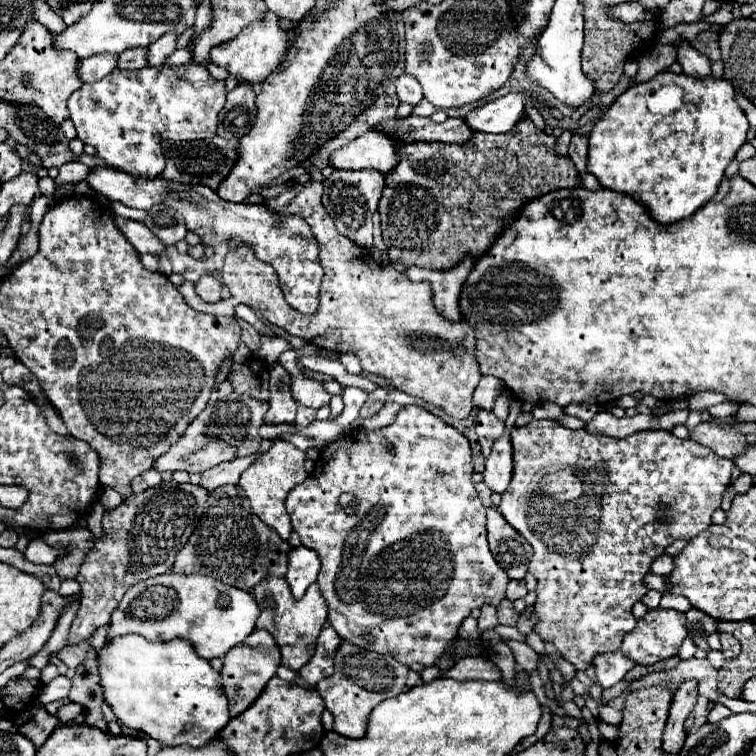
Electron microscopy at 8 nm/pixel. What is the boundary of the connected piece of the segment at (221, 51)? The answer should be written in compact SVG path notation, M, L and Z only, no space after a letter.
M270 12L270 14L266 14L264 22L250 24L236 38L214 46L210 50L208 64L216 64L216 66L226 68L228 74L236 76L240 84L244 84L244 82L248 82L248 84L262 82L270 72L274 72L278 68L278 64L282 60L282 54L286 52L288 42L290 42L290 32L280 30L276 20L278 20L278 16L274 12Z

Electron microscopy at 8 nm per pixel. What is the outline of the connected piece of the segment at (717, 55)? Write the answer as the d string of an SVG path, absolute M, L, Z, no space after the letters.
M712 25L710 30L698 34L698 38L692 42L692 46L702 52L704 56L708 56L711 62L718 61L721 59L721 51L719 48L719 27L717 25Z

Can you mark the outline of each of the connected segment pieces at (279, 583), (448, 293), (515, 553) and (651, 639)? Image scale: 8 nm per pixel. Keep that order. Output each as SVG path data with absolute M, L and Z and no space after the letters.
M270 578L262 580L258 588L254 588L254 600L260 606L260 618L256 622L256 628L268 630L280 652L282 652L282 664L294 672L298 672L314 654L316 638L326 622L326 602L322 600L322 594L318 592L318 586L312 584L302 600L294 600L290 594L290 586L284 578Z
M464 260L462 268L452 268L450 272L430 272L430 270L422 270L418 266L410 266L404 270L404 274L414 282L428 280L432 284L432 292L434 292L434 306L448 320L458 320L460 290L462 290L462 284L466 282L466 276L470 274L470 270L472 270L472 264L466 264L466 260Z
M488 508L488 542L498 566L510 578L522 580L528 572L532 546L506 522L506 518L496 508Z
M656 608L656 610L648 610L642 618L638 618L636 628L624 636L620 652L624 652L624 656L628 656L638 664L656 664L660 660L676 656L686 636L688 636L688 628L686 628L686 616L682 612Z

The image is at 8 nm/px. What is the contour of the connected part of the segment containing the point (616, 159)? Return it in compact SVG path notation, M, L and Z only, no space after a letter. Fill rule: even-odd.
M660 72L652 80L636 84L620 94L614 104L604 112L604 116L594 124L590 132L590 152L588 152L588 172L594 174L600 184L608 190L624 192L642 202L650 216L658 222L670 224L692 216L702 208L718 190L726 166L734 160L738 148L746 142L748 120L734 100L734 88L724 78L692 78L688 74ZM664 84L678 84L684 90L682 108L670 116L652 114L646 108L646 92L650 88L660 88Z

